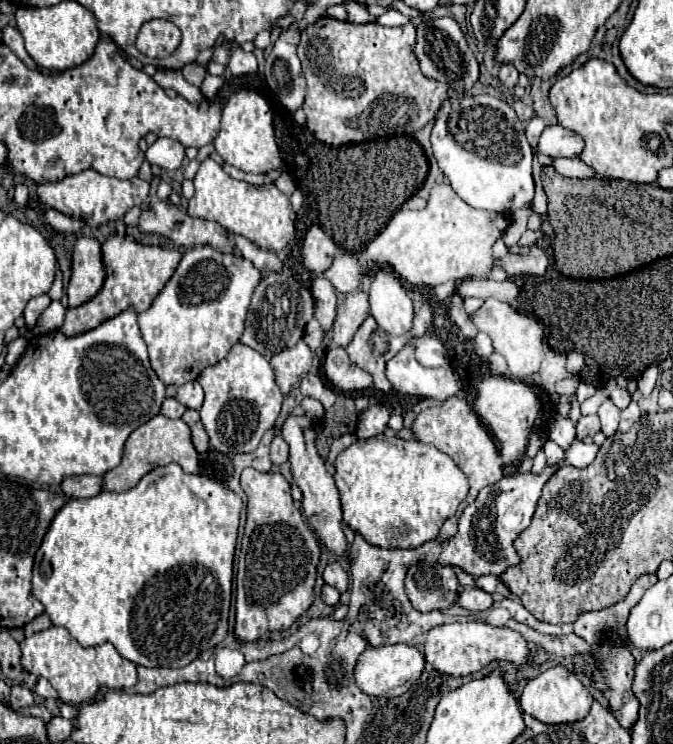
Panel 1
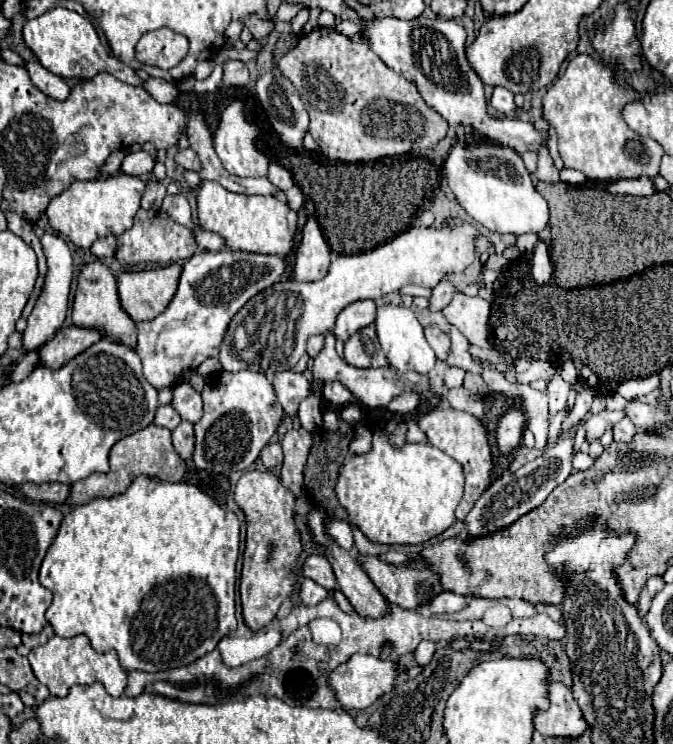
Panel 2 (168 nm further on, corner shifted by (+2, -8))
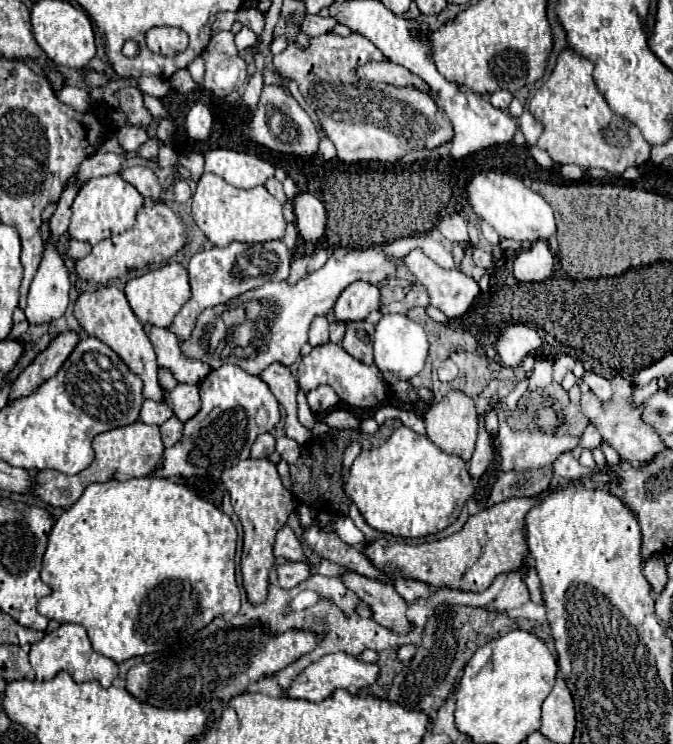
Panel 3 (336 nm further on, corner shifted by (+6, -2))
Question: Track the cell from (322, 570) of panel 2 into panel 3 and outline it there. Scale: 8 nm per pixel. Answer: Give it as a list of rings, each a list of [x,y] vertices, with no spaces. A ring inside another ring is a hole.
[[[284,525],[278,533],[276,533],[276,541],[274,541],[274,555],[282,555],[290,561],[304,561],[304,553],[300,547],[300,541],[294,537],[292,529],[288,525]]]

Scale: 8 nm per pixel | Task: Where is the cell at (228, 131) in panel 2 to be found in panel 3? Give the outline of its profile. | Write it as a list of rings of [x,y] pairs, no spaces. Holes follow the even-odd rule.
[[[212,149],[204,157],[206,157],[206,173],[220,175],[230,185],[240,189],[264,185],[270,177],[274,177],[274,165],[254,155],[238,153],[232,149]]]

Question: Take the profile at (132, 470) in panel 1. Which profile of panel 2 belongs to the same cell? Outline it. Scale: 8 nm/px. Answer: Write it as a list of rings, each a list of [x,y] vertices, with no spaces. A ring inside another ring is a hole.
[[[148,425],[124,439],[120,439],[120,443],[116,443],[110,451],[110,473],[94,473],[82,481],[76,481],[72,485],[68,503],[78,503],[84,505],[90,499],[98,499],[98,497],[114,497],[120,495],[128,489],[128,485],[138,477],[138,475],[148,475],[154,479],[162,479],[162,481],[172,481],[178,483],[184,479],[186,475],[186,463],[184,459],[176,453],[174,445],[172,445],[172,433],[164,427],[158,425]]]

